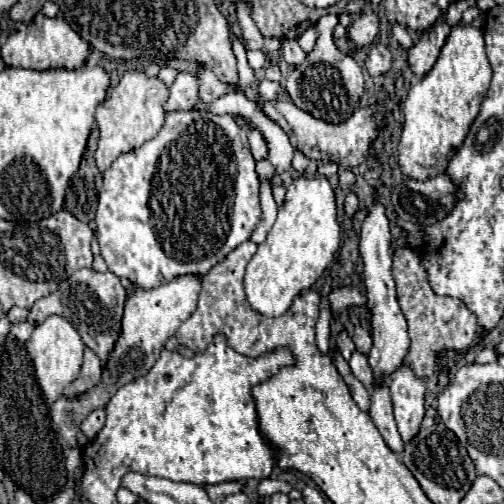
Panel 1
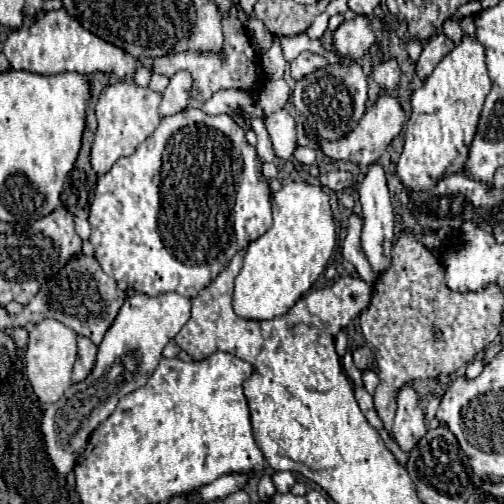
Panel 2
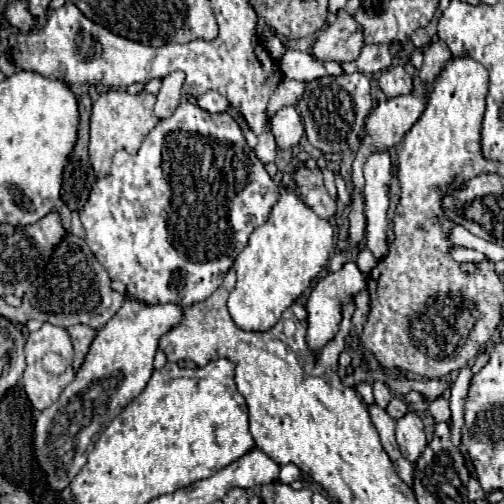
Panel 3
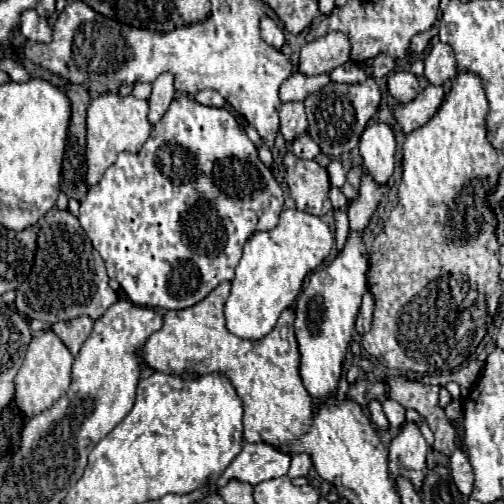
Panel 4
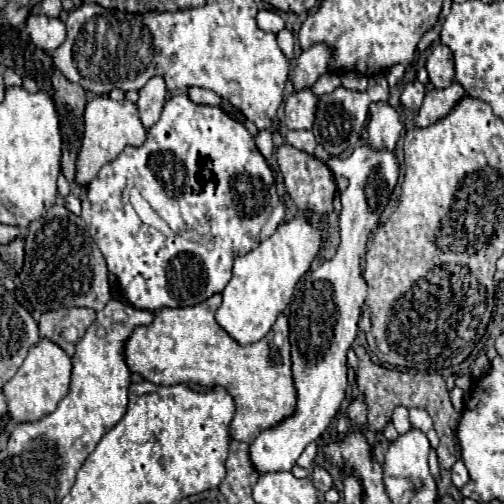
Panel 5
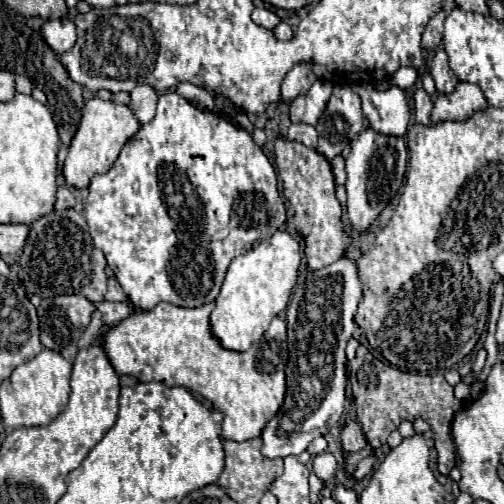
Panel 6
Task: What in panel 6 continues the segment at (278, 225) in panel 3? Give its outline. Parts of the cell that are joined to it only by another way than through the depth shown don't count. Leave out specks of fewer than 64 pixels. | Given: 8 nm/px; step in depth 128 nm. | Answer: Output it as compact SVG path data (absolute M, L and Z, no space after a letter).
M286 230L274 232L268 240L262 240L258 248L236 256L226 272L222 290L216 298L216 308L210 314L212 334L228 350L244 352L262 338L270 322L288 306L292 288L302 266L302 254L298 240Z

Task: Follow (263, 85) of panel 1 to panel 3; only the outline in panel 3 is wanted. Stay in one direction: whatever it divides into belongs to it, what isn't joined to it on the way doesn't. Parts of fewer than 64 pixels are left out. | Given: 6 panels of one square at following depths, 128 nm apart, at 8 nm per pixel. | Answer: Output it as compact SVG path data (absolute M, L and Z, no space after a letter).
M282 80L278 84L278 88L274 90L274 94L270 96L270 102L268 102L268 118L274 116L280 108L284 106L290 106L290 104L296 104L304 92L304 82L294 82L294 80Z

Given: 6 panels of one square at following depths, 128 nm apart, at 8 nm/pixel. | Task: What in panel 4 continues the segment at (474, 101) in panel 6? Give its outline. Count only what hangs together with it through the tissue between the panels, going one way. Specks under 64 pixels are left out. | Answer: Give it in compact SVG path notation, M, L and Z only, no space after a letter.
M426 86L414 100L406 104L396 104L394 118L404 134L410 134L412 130L426 124L444 98L444 86Z

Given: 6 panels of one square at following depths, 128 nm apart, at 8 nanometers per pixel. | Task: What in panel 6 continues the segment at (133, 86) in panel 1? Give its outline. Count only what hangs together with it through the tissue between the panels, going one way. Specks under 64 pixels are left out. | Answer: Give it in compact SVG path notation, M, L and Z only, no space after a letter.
M90 98L82 110L82 120L78 132L72 138L68 148L68 158L64 162L64 176L68 186L88 188L90 180L96 174L104 174L110 170L114 160L118 158L124 144L140 130L140 122L136 120L134 112L126 104L118 102L104 102L100 98Z

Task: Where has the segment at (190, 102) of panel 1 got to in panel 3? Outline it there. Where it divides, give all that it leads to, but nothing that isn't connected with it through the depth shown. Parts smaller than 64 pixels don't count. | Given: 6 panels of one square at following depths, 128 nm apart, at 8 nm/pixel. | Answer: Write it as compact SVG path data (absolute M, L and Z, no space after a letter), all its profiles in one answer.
M172 72L162 80L158 102L154 106L154 114L158 118L168 118L178 108L182 98L182 84L184 84L184 72Z

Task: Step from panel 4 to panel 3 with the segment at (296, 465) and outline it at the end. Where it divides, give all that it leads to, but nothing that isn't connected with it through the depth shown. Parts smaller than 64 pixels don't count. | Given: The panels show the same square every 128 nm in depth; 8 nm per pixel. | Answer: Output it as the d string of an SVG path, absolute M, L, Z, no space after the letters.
M286 464L280 468L280 474L278 474L278 480L284 482L284 484L292 484L294 480L300 478L300 470L294 466L294 464Z

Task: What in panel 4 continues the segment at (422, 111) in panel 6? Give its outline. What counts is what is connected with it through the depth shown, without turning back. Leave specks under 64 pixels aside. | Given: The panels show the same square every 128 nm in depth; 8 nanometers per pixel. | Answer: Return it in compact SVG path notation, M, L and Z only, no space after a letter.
M394 72L388 76L388 90L398 102L410 102L418 94L418 80L412 72Z

